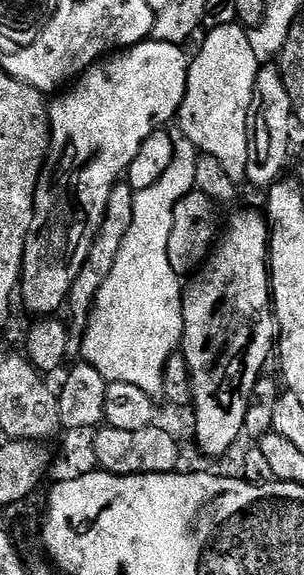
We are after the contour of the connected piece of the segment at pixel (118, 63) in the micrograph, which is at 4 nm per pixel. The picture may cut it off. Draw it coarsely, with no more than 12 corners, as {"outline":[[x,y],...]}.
{"outline":[[182,44],[96,61],[50,102],[23,248],[55,315],[141,143],[176,120]]}

